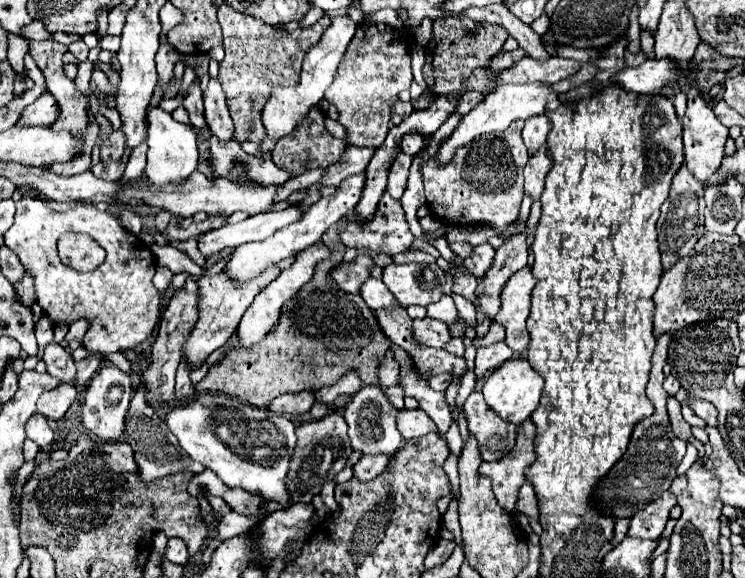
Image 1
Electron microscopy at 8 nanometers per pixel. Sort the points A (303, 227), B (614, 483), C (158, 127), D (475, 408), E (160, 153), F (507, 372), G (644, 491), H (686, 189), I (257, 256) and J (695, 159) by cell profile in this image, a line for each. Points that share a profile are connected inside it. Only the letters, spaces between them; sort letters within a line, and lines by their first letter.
A I
B G
C E
D
F
H
J

